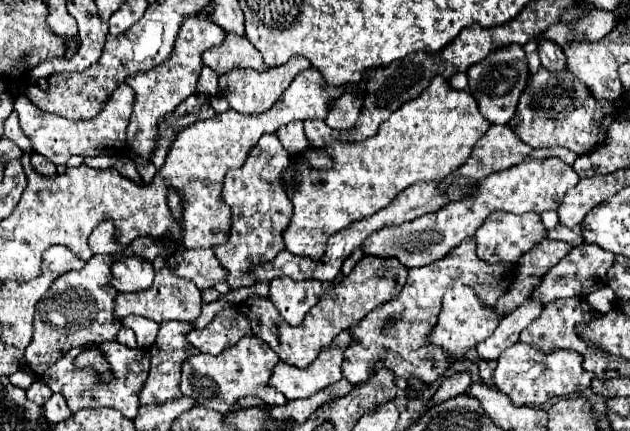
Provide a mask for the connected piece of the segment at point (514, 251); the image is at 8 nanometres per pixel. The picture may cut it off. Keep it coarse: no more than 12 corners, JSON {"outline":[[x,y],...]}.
{"outline":[[492,212],[474,234],[484,262],[518,262],[546,236],[534,212]]}

